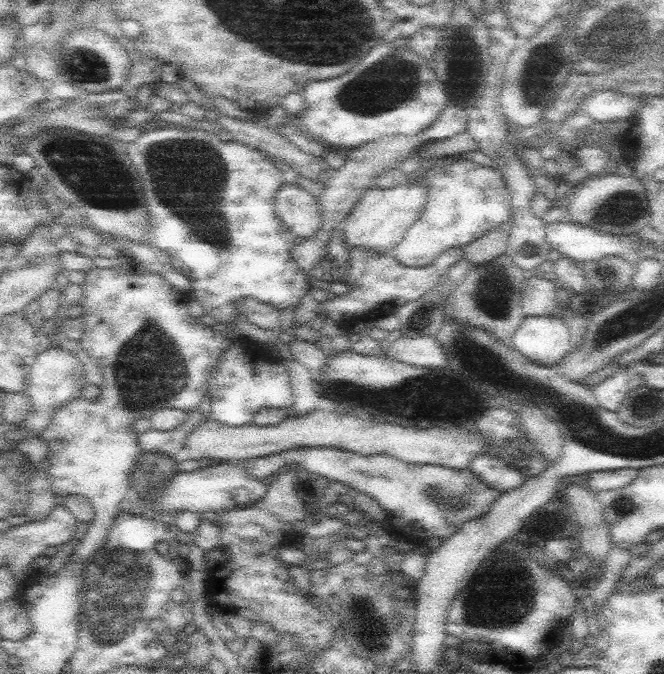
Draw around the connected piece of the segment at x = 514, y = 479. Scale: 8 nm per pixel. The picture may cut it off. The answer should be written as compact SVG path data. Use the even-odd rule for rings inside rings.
M479 454L471 460L471 464L467 466L471 470L471 474L475 474L475 478L483 480L489 488L503 492L509 492L513 488L519 488L525 482L525 470L517 468L509 462L505 462L501 456L487 456L487 454Z

